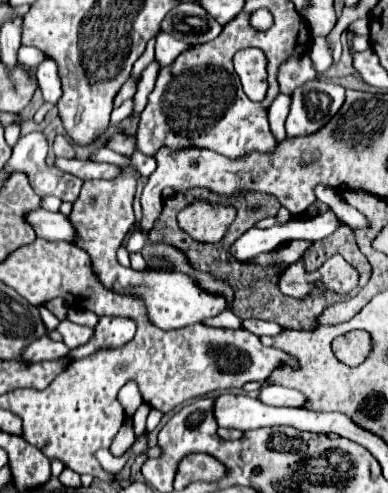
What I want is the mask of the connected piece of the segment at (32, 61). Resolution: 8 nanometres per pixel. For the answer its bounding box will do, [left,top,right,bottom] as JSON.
[18,46,46,66]

